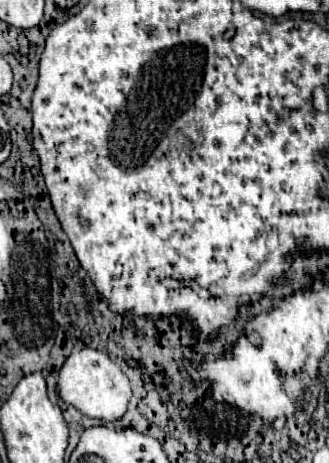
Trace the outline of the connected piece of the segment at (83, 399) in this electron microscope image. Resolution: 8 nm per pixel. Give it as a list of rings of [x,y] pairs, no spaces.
[[[81,349],[67,357],[59,373],[57,391],[65,403],[77,407],[81,413],[89,415],[91,419],[99,419],[103,423],[121,419],[131,399],[131,387],[127,375],[121,371],[121,367],[115,361],[109,359],[105,351],[97,349]]]

